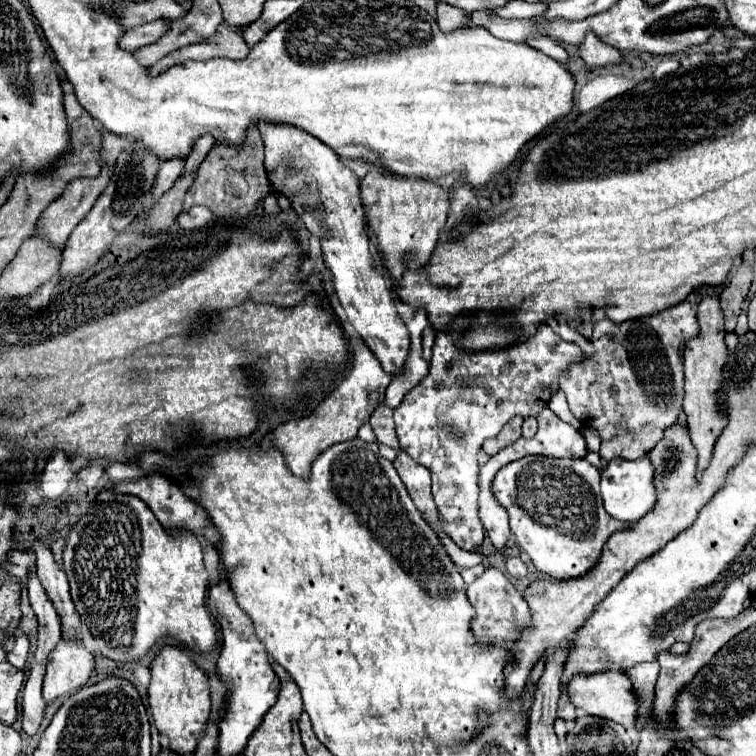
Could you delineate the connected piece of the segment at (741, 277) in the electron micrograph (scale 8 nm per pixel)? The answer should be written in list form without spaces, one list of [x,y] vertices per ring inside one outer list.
[[[742,263],[736,271],[736,277],[732,277],[730,285],[726,285],[720,295],[720,307],[726,319],[726,333],[732,333],[736,327],[742,301],[746,299],[750,289],[750,281],[752,281],[752,267],[748,263]]]

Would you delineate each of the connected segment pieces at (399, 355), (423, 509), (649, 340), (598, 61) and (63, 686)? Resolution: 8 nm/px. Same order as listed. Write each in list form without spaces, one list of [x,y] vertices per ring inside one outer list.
[[[256,123],[266,147],[266,171],[274,187],[282,191],[298,215],[306,223],[308,231],[322,235],[324,263],[334,273],[334,289],[346,311],[350,325],[366,341],[370,351],[380,361],[382,369],[390,375],[400,375],[410,353],[410,333],[398,315],[394,293],[374,265],[370,253],[370,239],[364,231],[364,209],[360,201],[358,177],[342,163],[342,159],[330,151],[314,135],[286,123]]]
[[[398,451],[398,459],[394,461],[394,467],[396,467],[400,479],[404,481],[408,495],[412,497],[414,505],[418,507],[418,511],[426,519],[426,523],[432,529],[442,527],[431,492],[430,471],[420,463],[416,463],[414,459],[410,459],[404,451]]]
[[[688,301],[674,305],[672,309],[664,309],[652,317],[642,317],[634,321],[624,321],[614,325],[610,319],[600,317],[604,315],[600,309],[594,309],[594,335],[592,343],[596,347],[594,357],[584,359],[584,363],[570,367],[560,375],[560,389],[566,393],[570,411],[582,425],[596,429],[602,437],[600,457],[604,461],[620,459],[638,459],[652,451],[652,447],[662,439],[664,431],[678,423],[682,413],[682,399],[684,399],[684,373],[682,373],[682,349],[684,343],[698,335],[698,321],[696,311]]]
[[[586,35],[584,43],[578,45],[578,49],[580,49],[580,57],[584,59],[588,67],[604,67],[604,65],[622,63],[622,55],[614,47],[602,43],[596,35]]]
[[[60,641],[58,647],[48,655],[46,677],[42,697],[46,705],[52,705],[58,697],[68,697],[86,685],[94,669],[94,655],[84,643]]]

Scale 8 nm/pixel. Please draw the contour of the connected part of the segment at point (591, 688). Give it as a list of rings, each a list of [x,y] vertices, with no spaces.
[[[604,671],[598,675],[584,675],[584,677],[574,677],[570,681],[570,699],[576,703],[578,709],[582,709],[586,715],[594,715],[600,719],[610,719],[616,721],[624,727],[634,727],[638,719],[638,697],[632,687],[632,681],[626,673],[622,671]]]

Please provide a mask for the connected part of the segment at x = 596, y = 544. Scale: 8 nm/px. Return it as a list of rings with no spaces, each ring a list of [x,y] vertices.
[[[540,455],[522,457],[498,471],[492,481],[492,493],[494,499],[508,511],[510,531],[516,535],[516,543],[530,555],[536,569],[554,581],[570,581],[592,571],[608,537],[630,529],[630,523],[616,521],[606,513],[600,497],[600,471],[586,459],[554,459]]]

